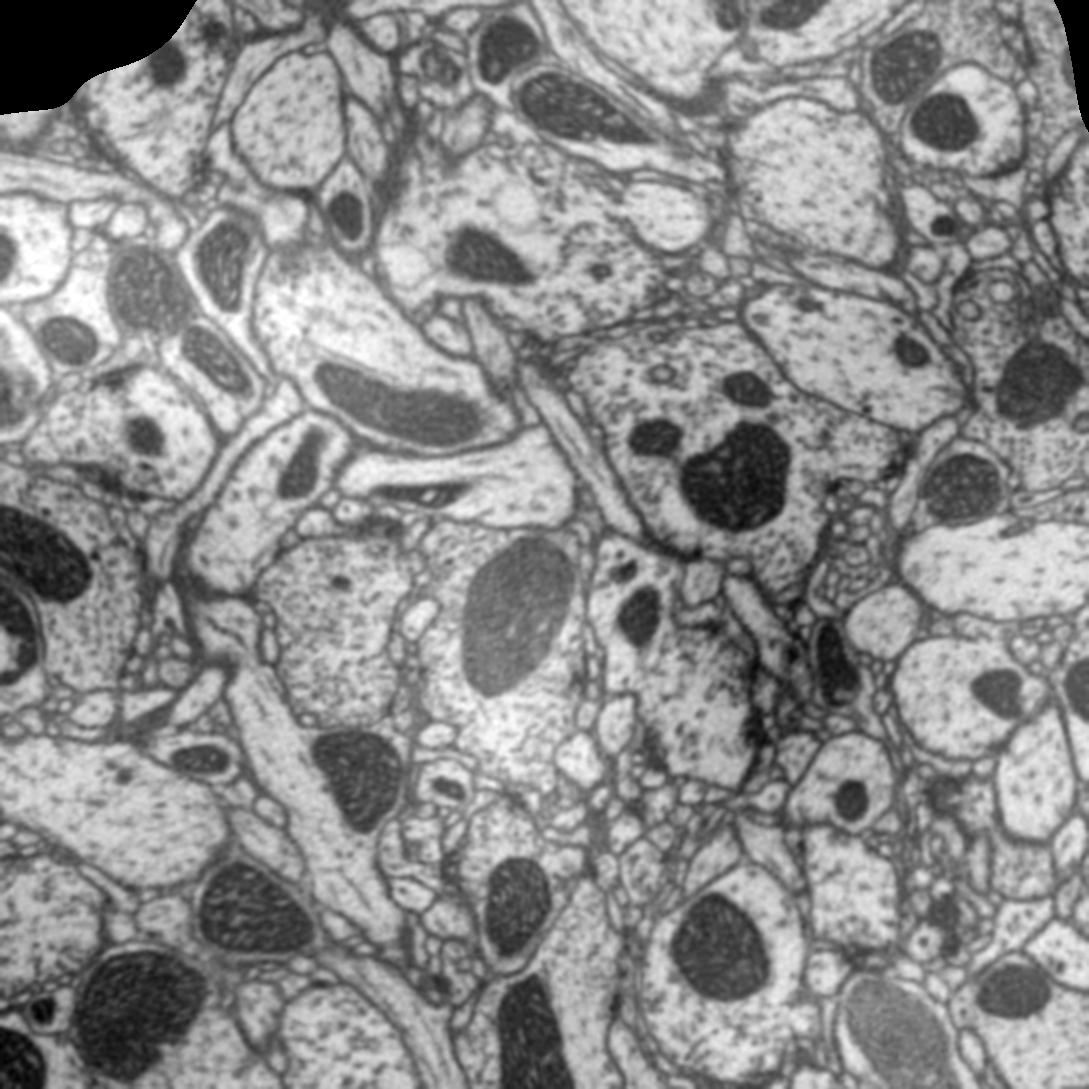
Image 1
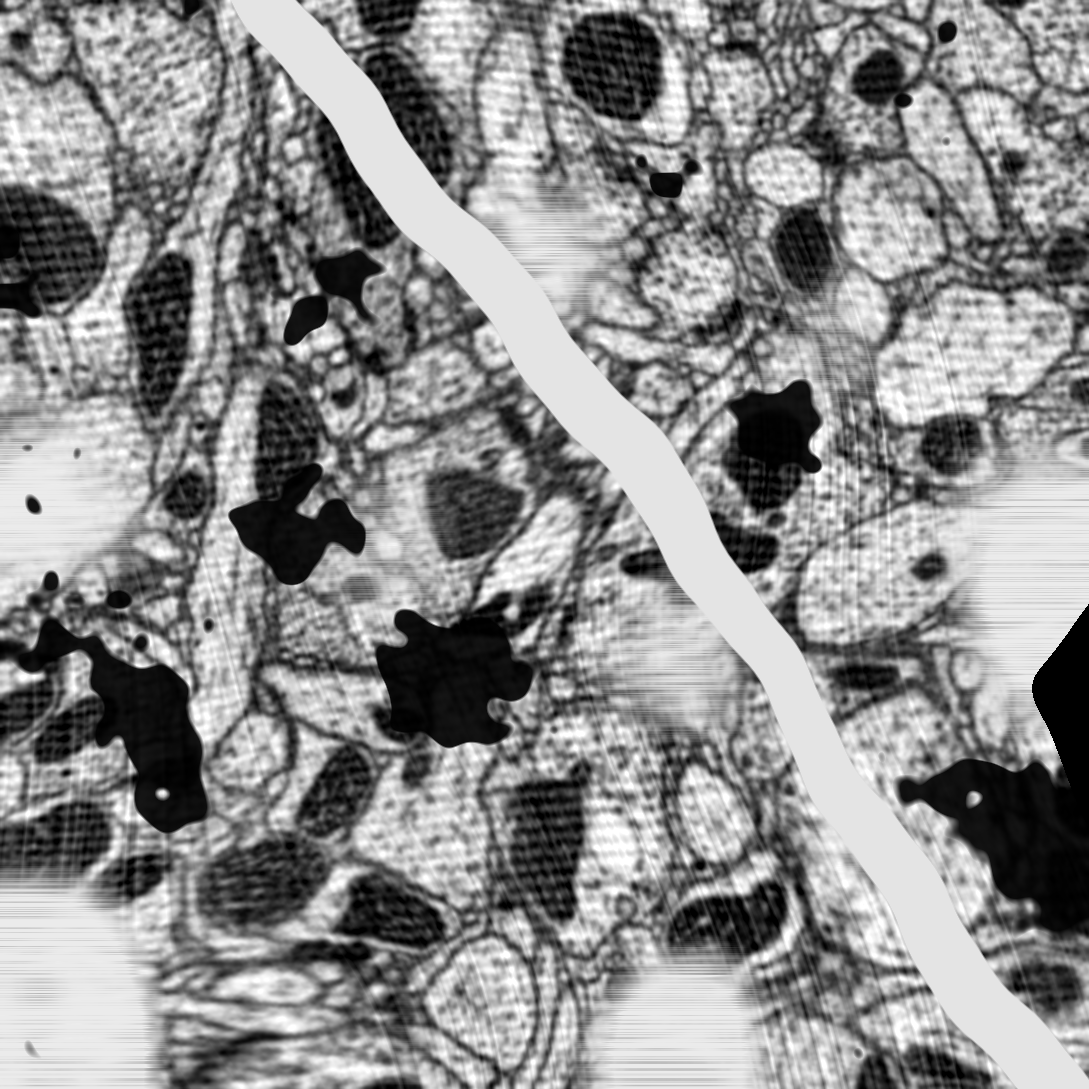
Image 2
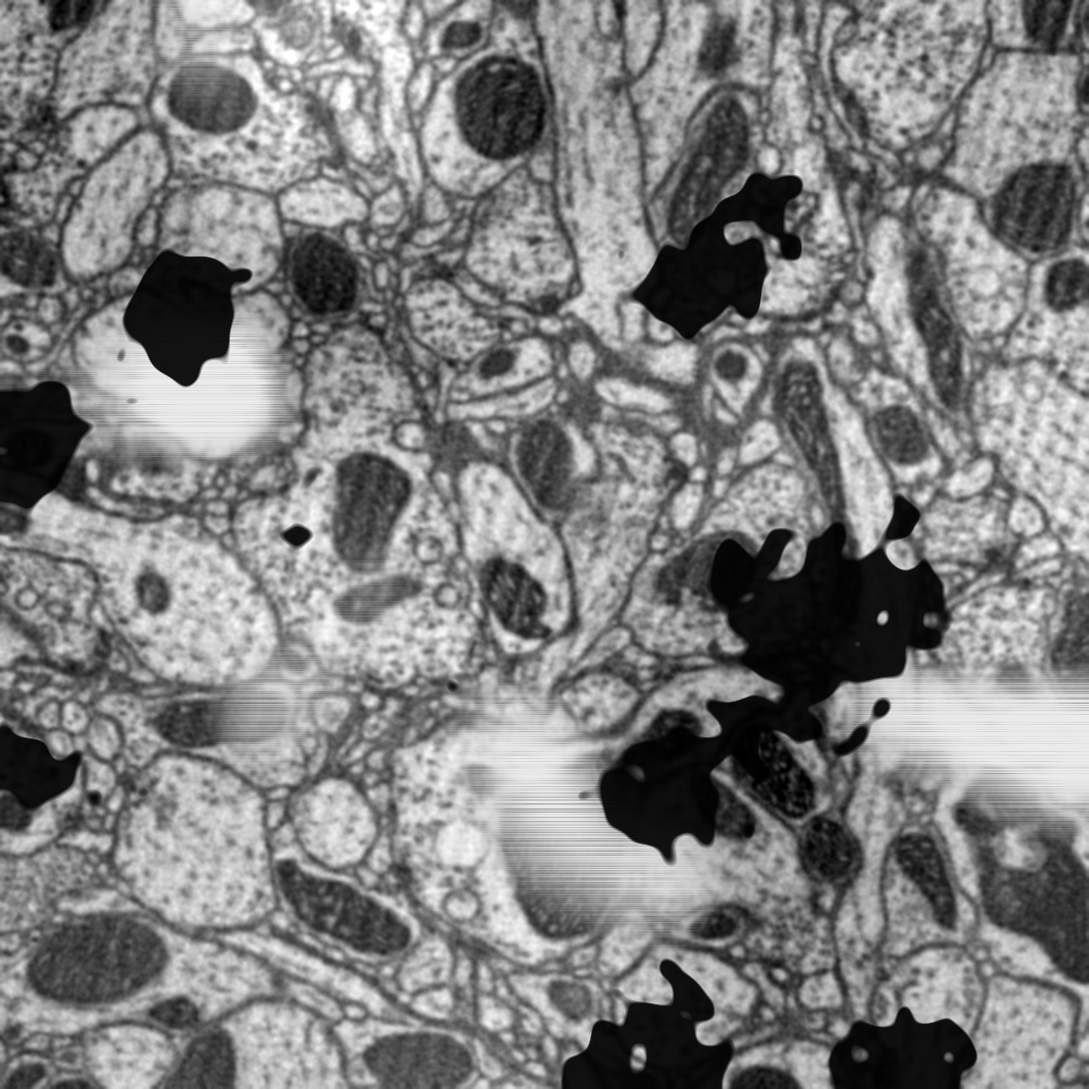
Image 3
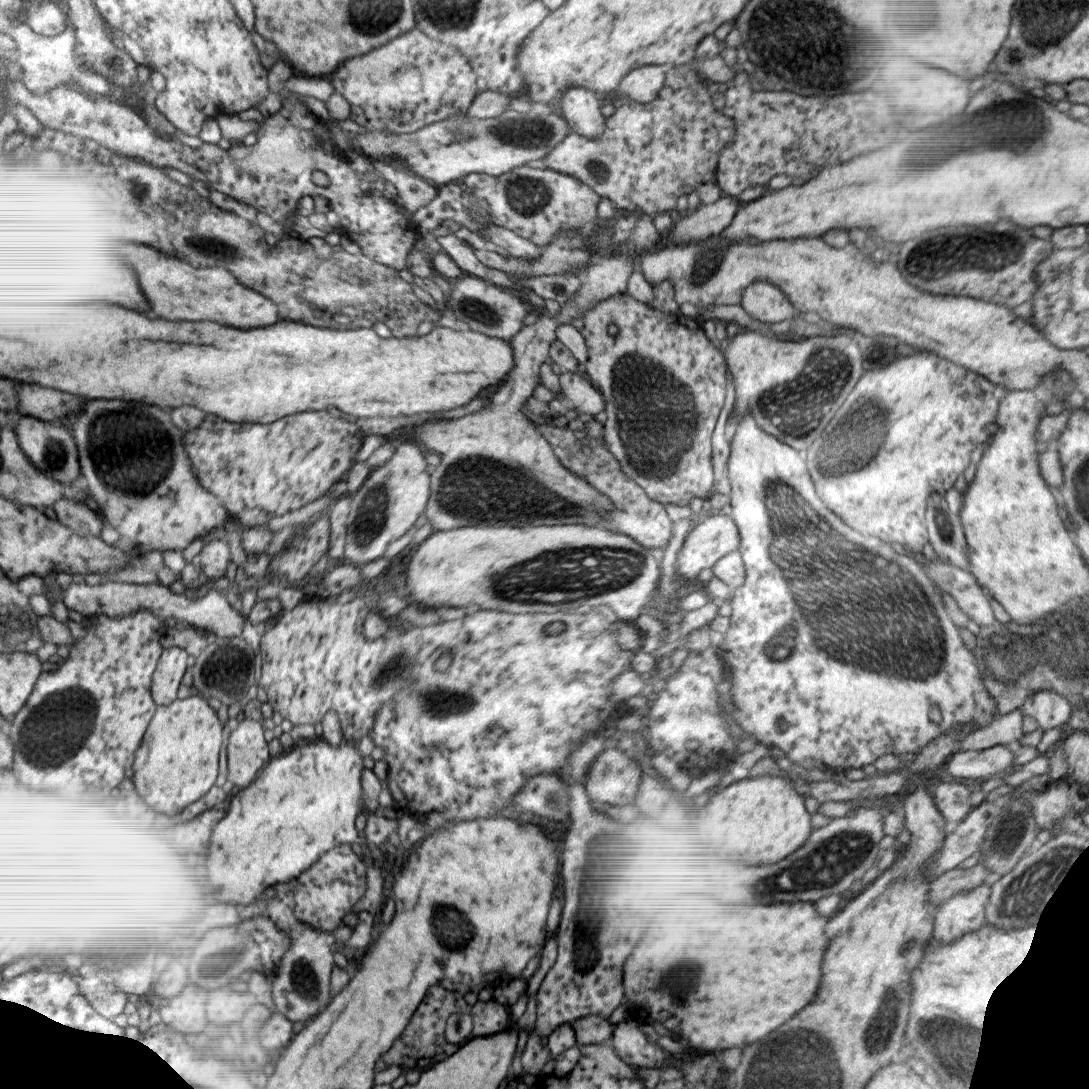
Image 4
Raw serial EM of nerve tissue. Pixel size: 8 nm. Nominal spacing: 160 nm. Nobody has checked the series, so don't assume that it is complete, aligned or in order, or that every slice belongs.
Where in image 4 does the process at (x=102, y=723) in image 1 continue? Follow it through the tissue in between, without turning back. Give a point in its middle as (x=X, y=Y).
(x=644, y=84)

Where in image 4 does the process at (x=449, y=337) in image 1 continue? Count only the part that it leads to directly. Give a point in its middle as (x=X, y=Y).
(x=731, y=571)

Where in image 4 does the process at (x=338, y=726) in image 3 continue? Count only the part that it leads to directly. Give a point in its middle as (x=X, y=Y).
(x=614, y=780)

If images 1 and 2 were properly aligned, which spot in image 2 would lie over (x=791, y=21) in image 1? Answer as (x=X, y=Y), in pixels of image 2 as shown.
(x=958, y=1047)

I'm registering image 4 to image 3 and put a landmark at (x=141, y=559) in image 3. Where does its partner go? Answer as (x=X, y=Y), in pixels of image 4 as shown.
(x=434, y=933)

